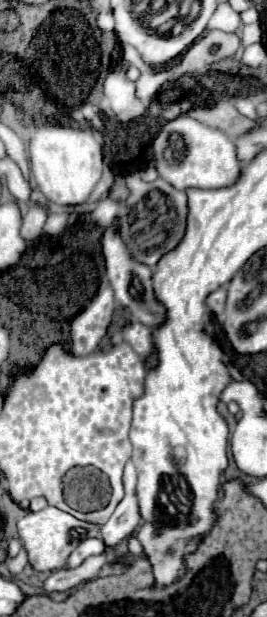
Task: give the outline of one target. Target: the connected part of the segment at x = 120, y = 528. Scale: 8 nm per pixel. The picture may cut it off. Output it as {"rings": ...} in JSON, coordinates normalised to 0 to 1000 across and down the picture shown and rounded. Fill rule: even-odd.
{"rings":[[[494,746],[472,749],[457,781],[464,781],[464,807],[434,820],[412,843],[382,849],[382,872],[412,888],[442,895],[442,901],[449,895],[479,891],[464,878],[524,849],[524,830],[517,830],[517,810],[509,810],[509,759]]]}

